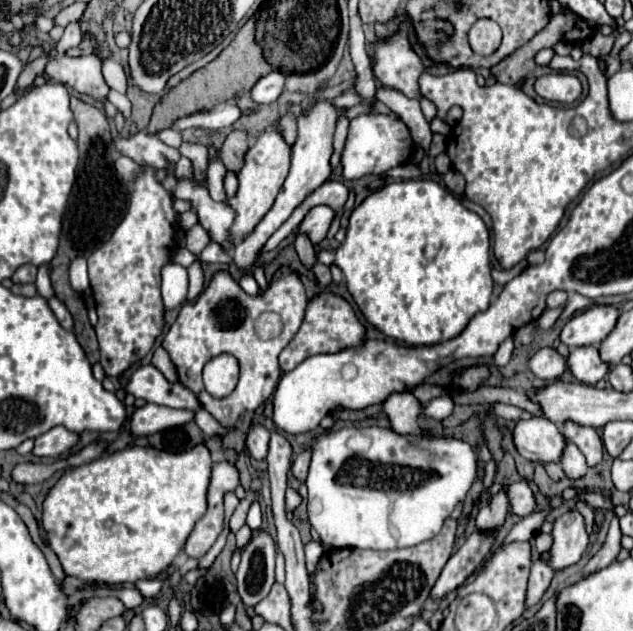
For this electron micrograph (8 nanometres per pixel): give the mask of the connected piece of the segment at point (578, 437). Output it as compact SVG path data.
M572 421L564 424L563 435L567 441L575 443L579 451L585 455L587 463L599 463L603 453L603 441L595 428L583 427Z

